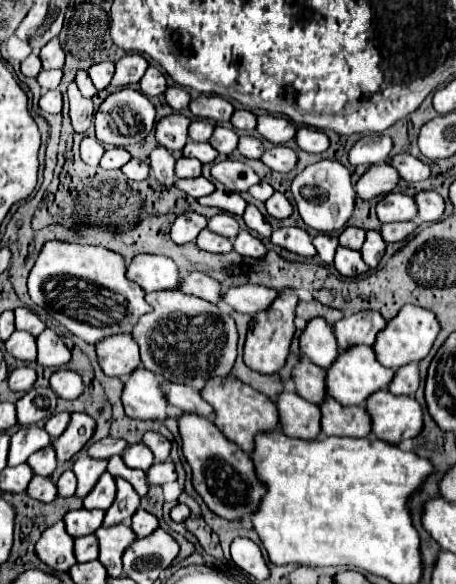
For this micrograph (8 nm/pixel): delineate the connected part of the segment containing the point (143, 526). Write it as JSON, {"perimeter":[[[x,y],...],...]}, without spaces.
{"perimeter":[[[138,509],[132,517],[132,529],[138,537],[146,537],[146,535],[154,533],[154,529],[158,529],[158,519],[152,513]]]}

